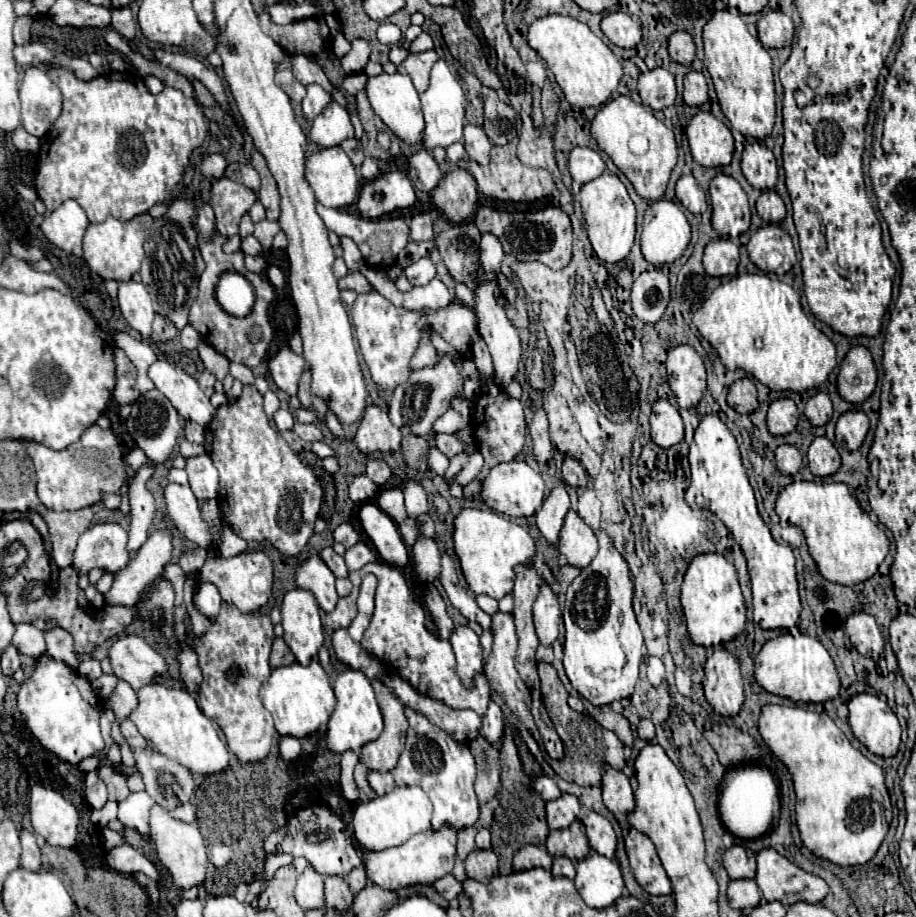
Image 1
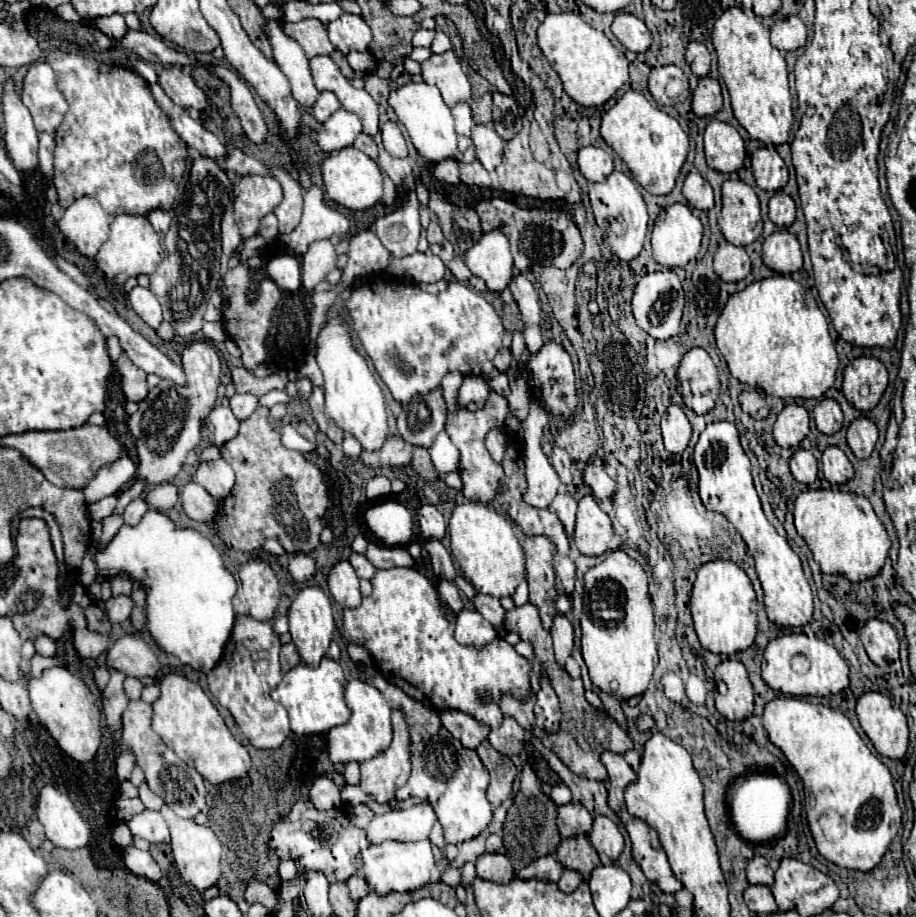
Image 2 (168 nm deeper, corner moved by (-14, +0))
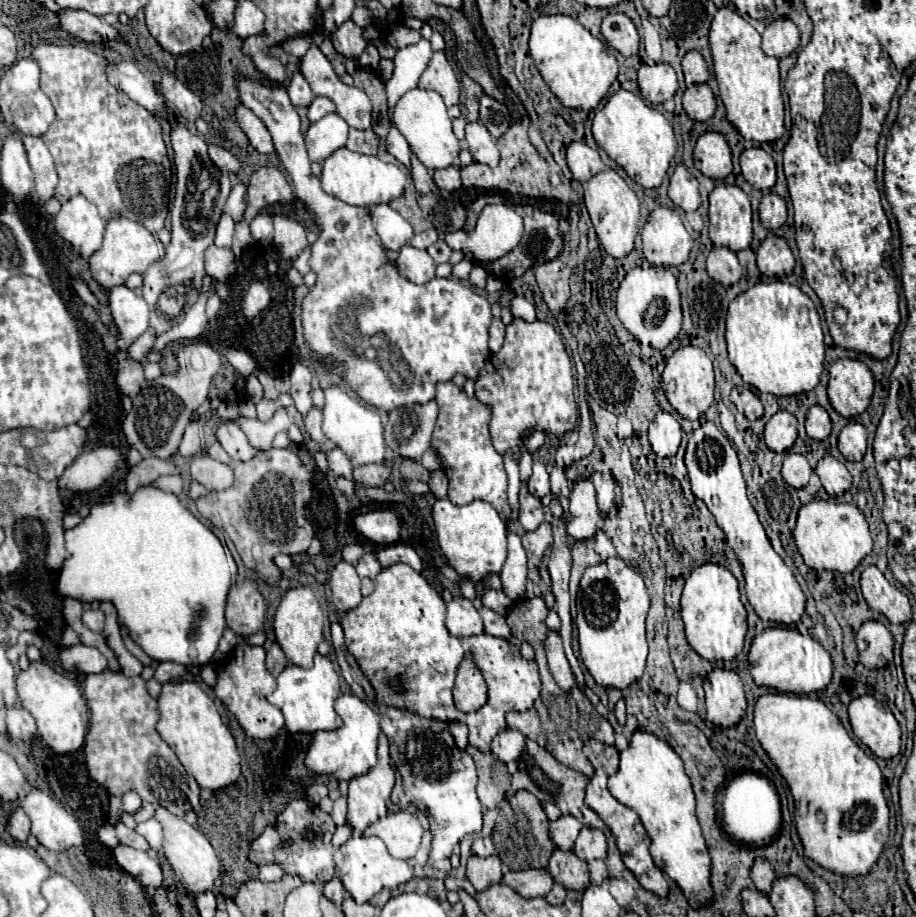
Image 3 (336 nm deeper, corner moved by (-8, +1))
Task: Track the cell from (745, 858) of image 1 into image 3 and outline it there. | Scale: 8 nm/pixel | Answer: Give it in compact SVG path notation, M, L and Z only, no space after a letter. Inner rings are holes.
M756 857L756 859L754 859L754 865L752 865L752 869L750 869L750 877L752 877L756 889L768 895L770 889L772 889L772 881L774 881L776 875L774 875L772 865L770 865L766 859Z

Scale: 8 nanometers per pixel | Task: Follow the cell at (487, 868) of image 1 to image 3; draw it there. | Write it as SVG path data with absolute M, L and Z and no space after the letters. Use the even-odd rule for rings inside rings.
M472 855L468 859L468 871L466 877L470 879L470 883L474 885L476 891L484 891L494 883L502 881L502 863L498 855L490 855L490 857L478 857Z

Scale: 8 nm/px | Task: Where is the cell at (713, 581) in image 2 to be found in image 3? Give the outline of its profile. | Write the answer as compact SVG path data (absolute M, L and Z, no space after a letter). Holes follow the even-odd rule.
M700 565L686 579L682 591L682 621L686 625L686 639L690 647L708 661L730 661L742 647L748 631L746 609L740 601L736 577L722 565Z

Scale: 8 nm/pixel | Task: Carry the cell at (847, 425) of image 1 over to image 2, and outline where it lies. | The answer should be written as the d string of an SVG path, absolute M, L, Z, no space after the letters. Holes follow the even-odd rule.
M860 416L848 426L846 442L856 458L868 458L876 446L876 440L878 440L878 428L870 418Z

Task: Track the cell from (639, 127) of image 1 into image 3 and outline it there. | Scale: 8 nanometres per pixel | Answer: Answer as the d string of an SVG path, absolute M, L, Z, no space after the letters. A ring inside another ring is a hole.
M620 89L608 99L604 109L596 113L592 133L600 149L604 149L608 157L616 161L638 185L644 189L656 189L662 185L670 167L668 163L676 153L674 129L662 113L648 107L634 93Z

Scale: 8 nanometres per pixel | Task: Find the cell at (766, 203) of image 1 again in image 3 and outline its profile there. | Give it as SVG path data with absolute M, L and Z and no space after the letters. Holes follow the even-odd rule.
M768 193L762 197L758 213L760 213L762 225L770 231L776 231L778 227L782 227L786 223L786 215L788 215L786 201L782 197L778 197L776 193Z

